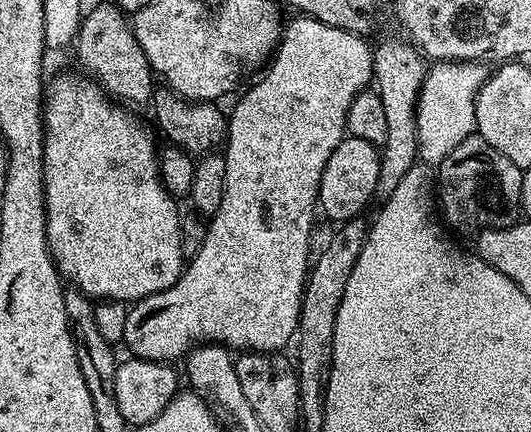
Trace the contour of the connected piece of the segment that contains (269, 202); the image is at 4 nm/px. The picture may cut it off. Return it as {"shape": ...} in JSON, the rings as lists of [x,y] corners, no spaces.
{"shape":[[[296,16],[289,26],[287,23],[283,27],[280,44],[274,52],[270,65],[263,71],[265,74],[237,100],[232,114],[230,110],[227,115],[226,145],[222,150],[226,160],[226,188],[222,188],[222,204],[218,204],[218,212],[211,215],[202,252],[198,252],[198,256],[194,256],[185,265],[180,279],[170,289],[158,292],[154,296],[146,296],[129,309],[122,341],[124,346],[128,345],[129,355],[145,358],[151,362],[172,364],[175,363],[175,358],[183,359],[189,350],[201,344],[226,346],[236,352],[280,352],[285,349],[283,346],[288,341],[288,345],[293,341],[300,325],[300,301],[304,295],[304,283],[310,269],[308,249],[312,246],[312,221],[318,218],[322,172],[326,168],[326,160],[330,160],[334,148],[338,148],[338,144],[346,136],[344,125],[354,96],[361,90],[369,89],[373,81],[373,47],[367,46],[364,41],[361,35],[354,34],[351,30],[339,30],[330,24],[322,24],[317,18],[307,16]]]}

